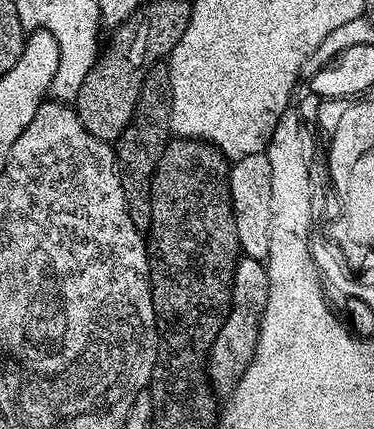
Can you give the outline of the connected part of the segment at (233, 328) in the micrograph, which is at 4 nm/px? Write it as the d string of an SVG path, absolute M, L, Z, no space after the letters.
M238 258L233 276L241 279L241 287L237 287L237 307L233 307L233 315L229 315L229 323L225 323L225 331L221 331L217 347L213 347L213 383L217 383L221 391L229 391L233 379L241 375L241 367L249 363L249 351L253 351L253 339L259 339L260 318L269 296L269 273L262 260Z

